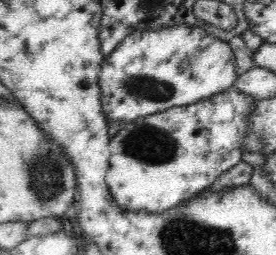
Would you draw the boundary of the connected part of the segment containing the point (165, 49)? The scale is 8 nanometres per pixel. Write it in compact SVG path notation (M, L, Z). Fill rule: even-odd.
M169 25L131 33L101 65L101 108L107 116L107 123L132 122L227 91L238 76L234 59L228 41L215 38L198 26ZM193 55L197 59L193 73L183 71L181 63Z

